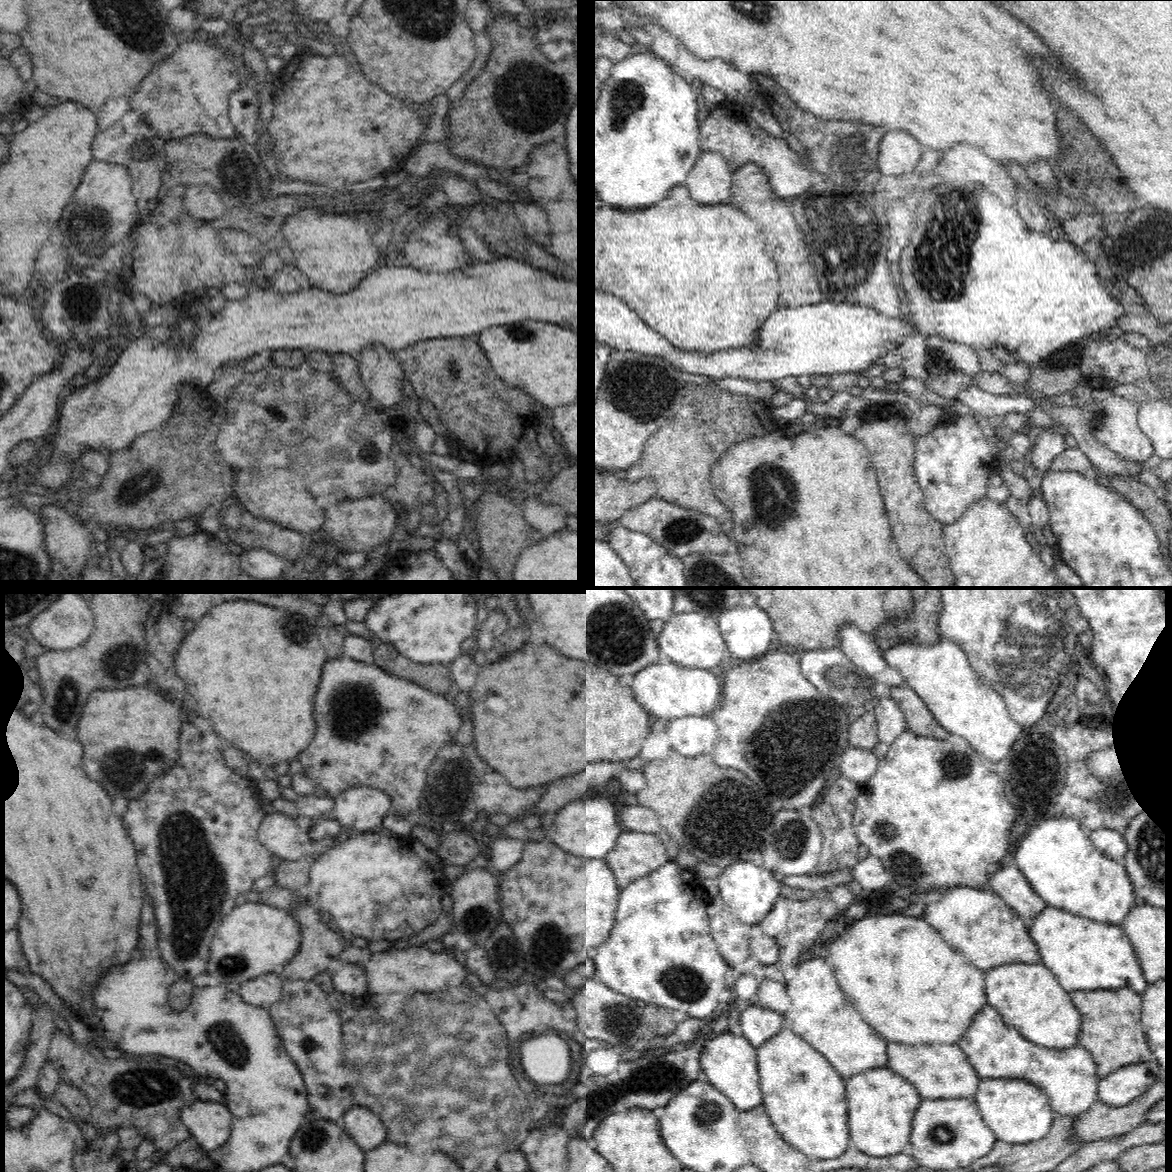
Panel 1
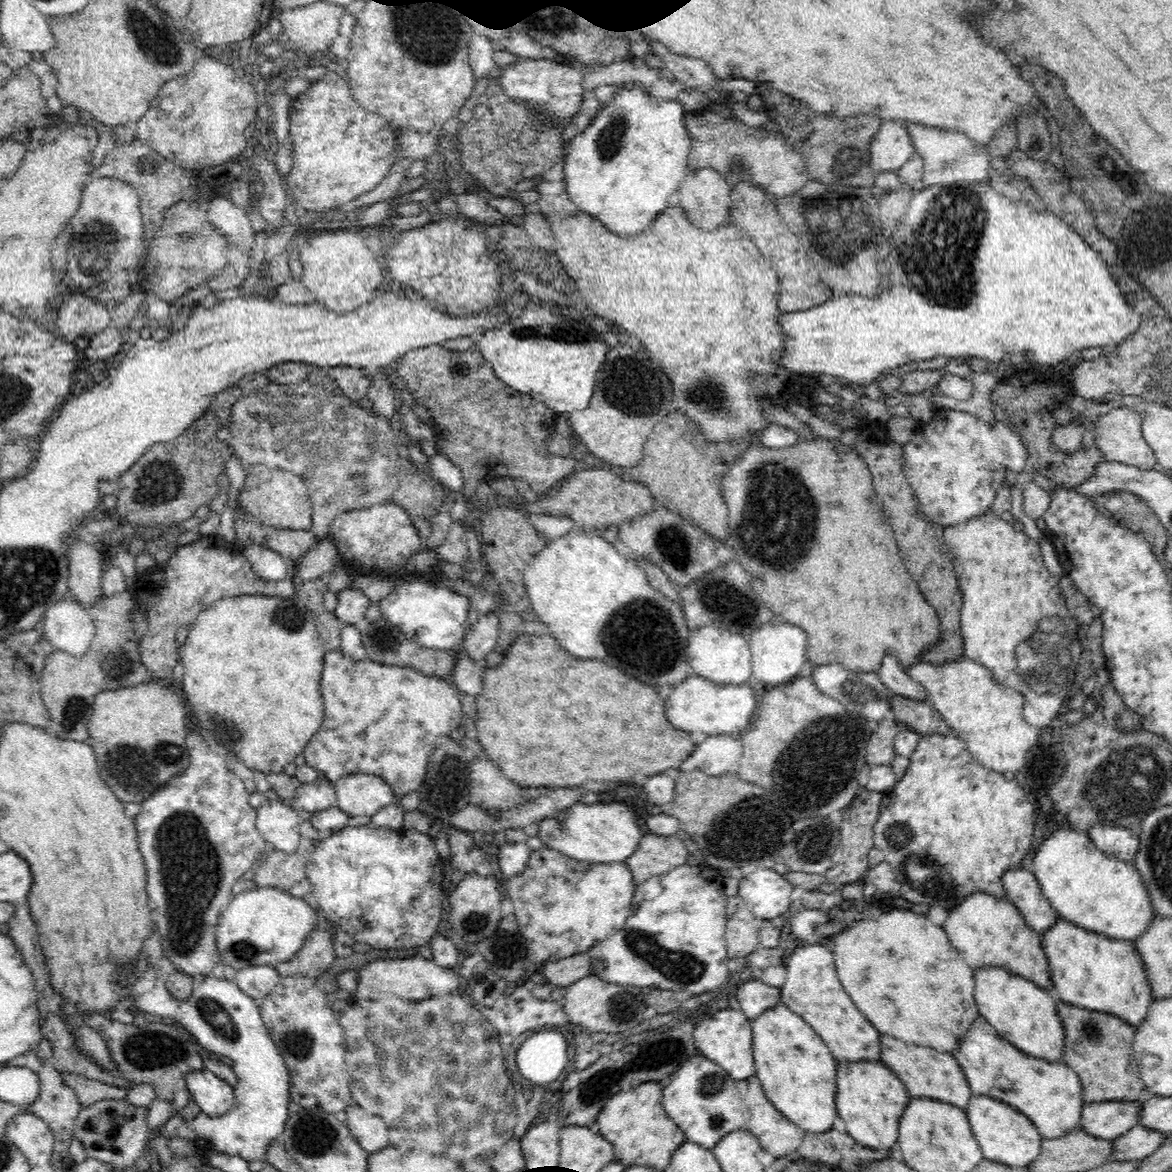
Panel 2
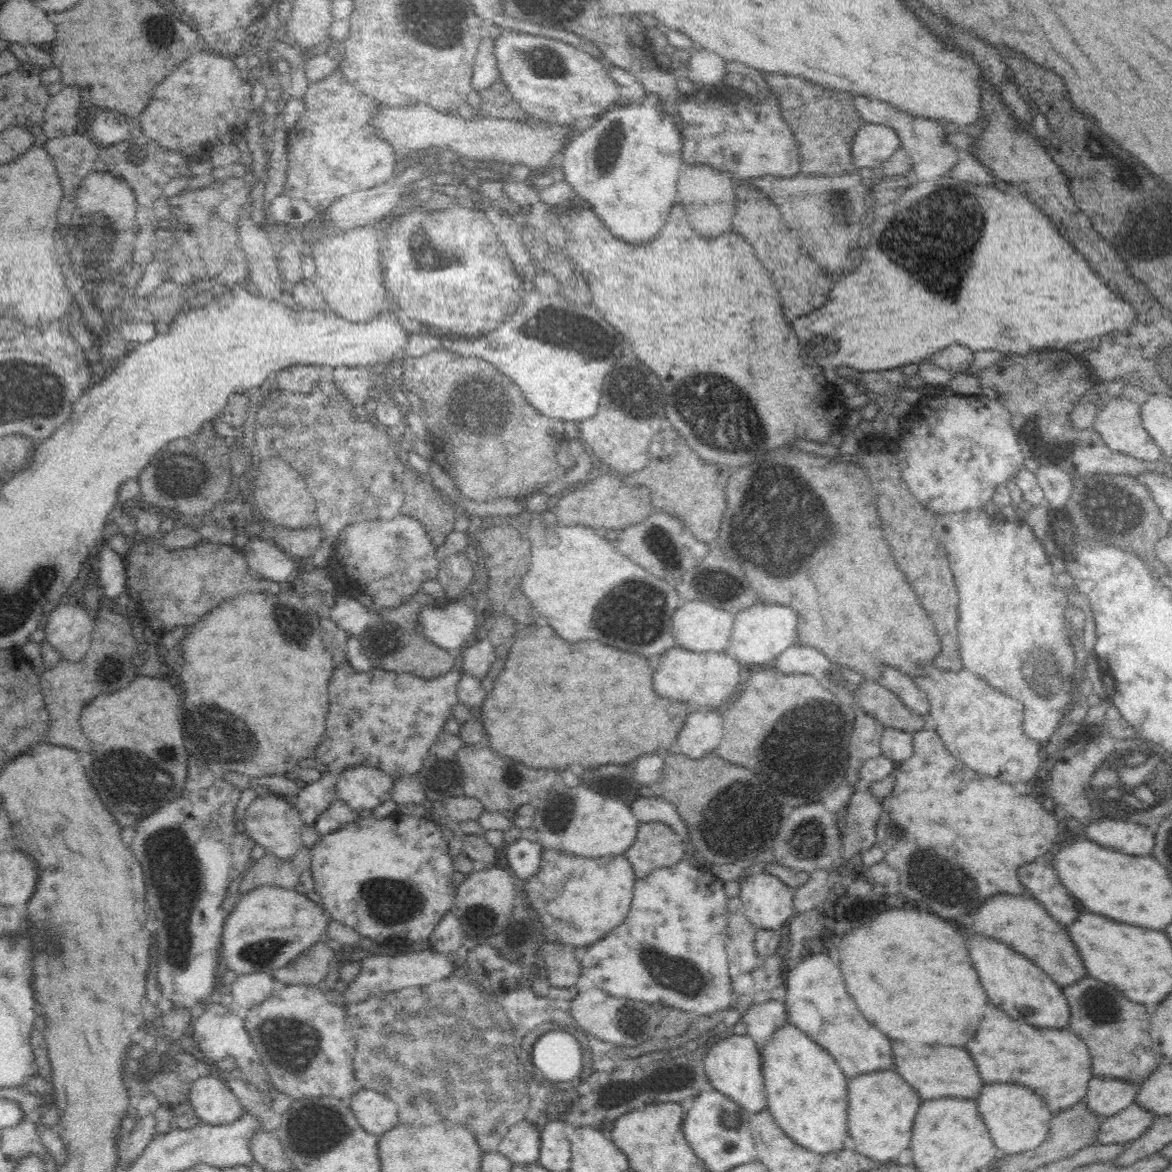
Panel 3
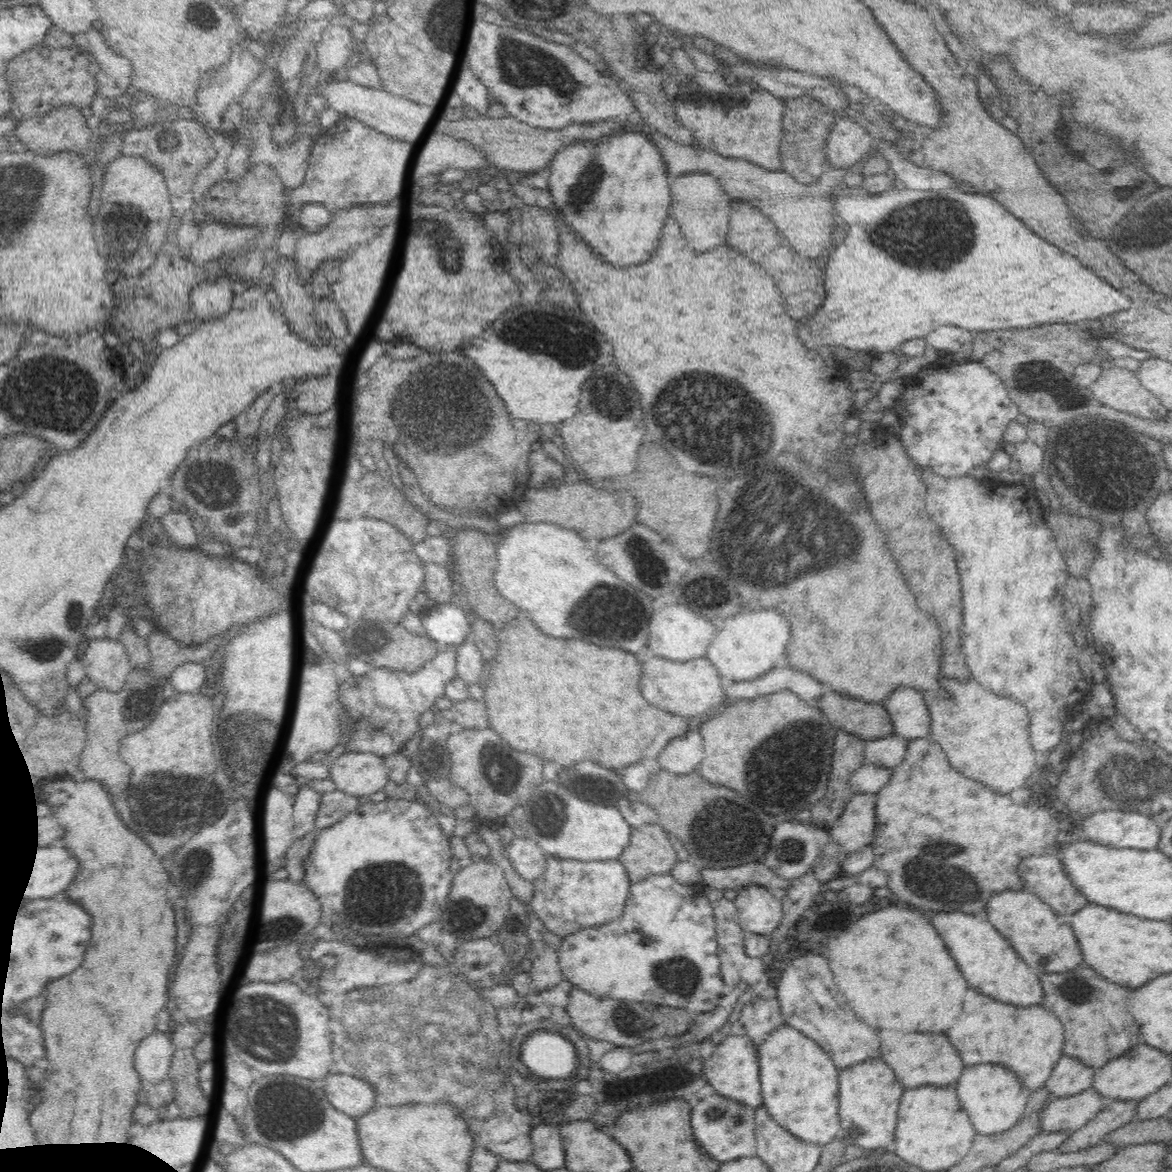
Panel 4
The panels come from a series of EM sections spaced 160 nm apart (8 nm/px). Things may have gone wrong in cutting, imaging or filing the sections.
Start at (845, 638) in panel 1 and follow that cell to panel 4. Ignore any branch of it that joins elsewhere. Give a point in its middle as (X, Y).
(911, 722)

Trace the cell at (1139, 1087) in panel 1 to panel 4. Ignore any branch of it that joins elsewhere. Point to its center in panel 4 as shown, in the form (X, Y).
(1070, 1076)

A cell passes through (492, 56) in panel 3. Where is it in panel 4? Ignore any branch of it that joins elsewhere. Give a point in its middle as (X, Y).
(473, 92)

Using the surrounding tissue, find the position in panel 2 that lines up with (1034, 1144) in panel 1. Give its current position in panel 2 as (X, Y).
(1027, 1164)

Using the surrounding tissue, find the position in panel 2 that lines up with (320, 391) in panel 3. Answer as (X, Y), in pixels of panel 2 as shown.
(312, 390)

